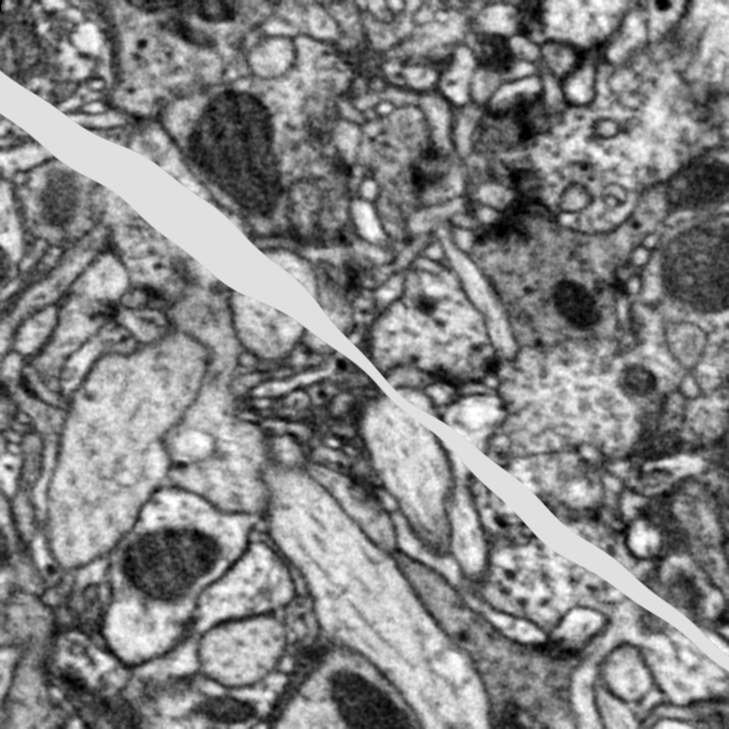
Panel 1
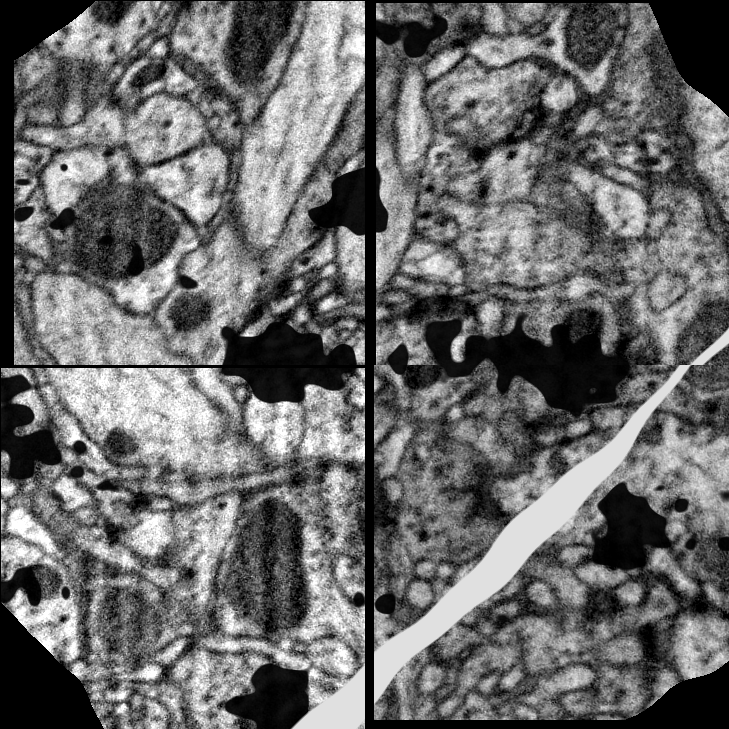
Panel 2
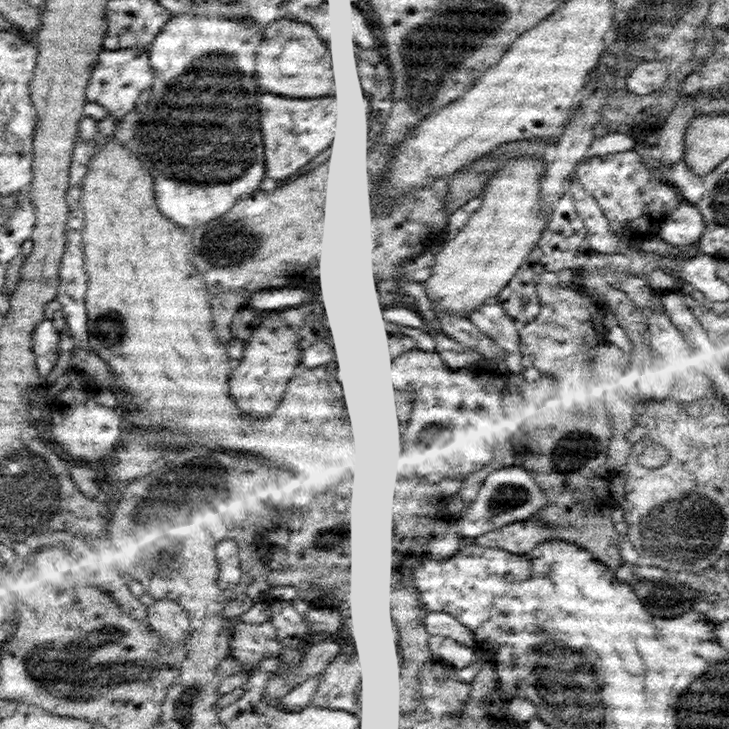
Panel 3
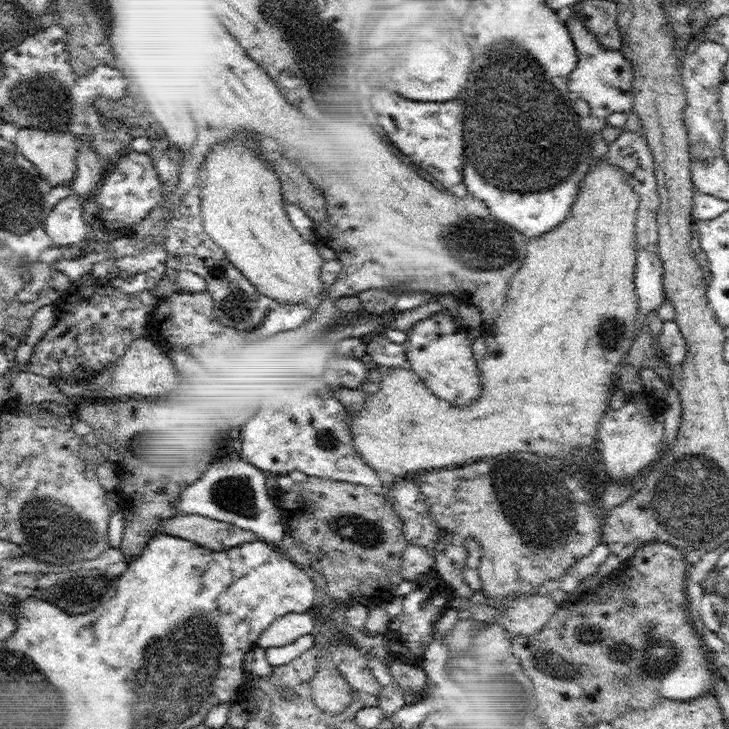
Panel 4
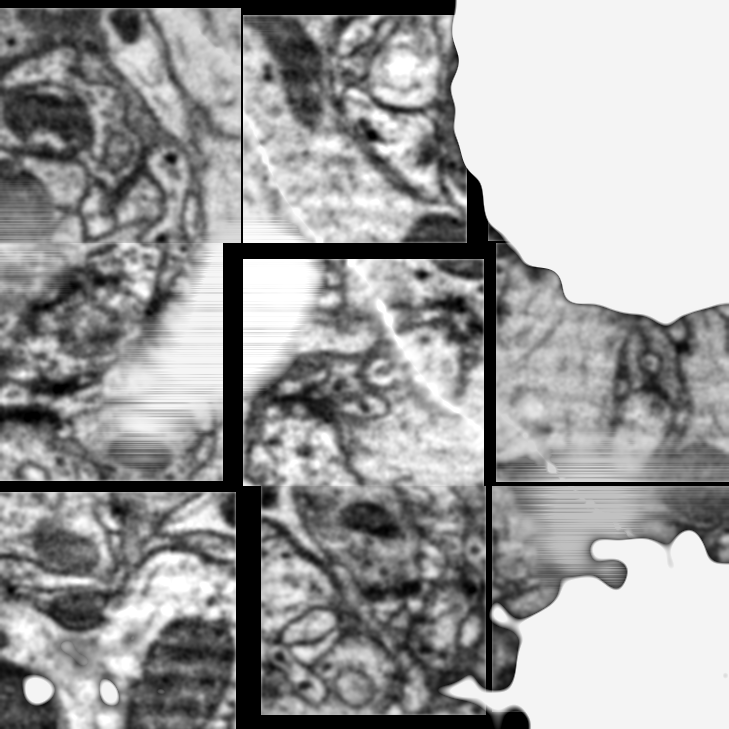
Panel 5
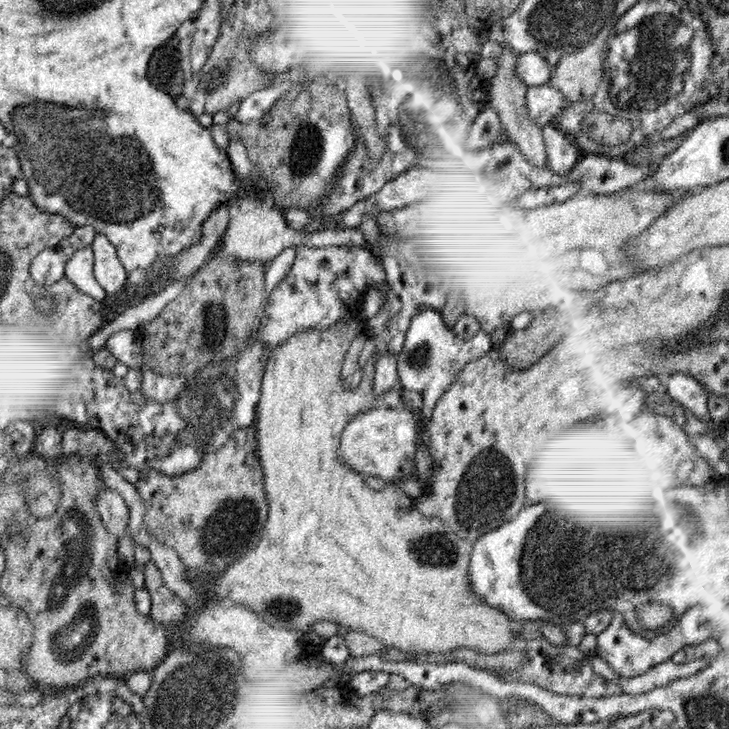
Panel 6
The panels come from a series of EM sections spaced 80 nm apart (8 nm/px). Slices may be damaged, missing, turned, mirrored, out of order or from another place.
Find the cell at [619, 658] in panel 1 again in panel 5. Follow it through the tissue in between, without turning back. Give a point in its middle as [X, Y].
[67, 182]

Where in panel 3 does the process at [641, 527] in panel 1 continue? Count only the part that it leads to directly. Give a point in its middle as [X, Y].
[683, 225]

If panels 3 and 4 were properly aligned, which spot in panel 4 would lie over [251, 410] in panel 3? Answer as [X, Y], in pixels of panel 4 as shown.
[464, 413]

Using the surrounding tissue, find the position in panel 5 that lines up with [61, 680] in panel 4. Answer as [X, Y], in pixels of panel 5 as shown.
[60, 695]

